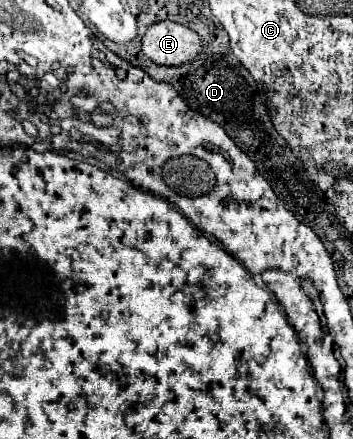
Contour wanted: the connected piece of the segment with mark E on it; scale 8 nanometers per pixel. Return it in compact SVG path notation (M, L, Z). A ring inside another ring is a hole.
M161 21L147 29L141 51L157 65L177 67L199 57L201 37L185 25Z

